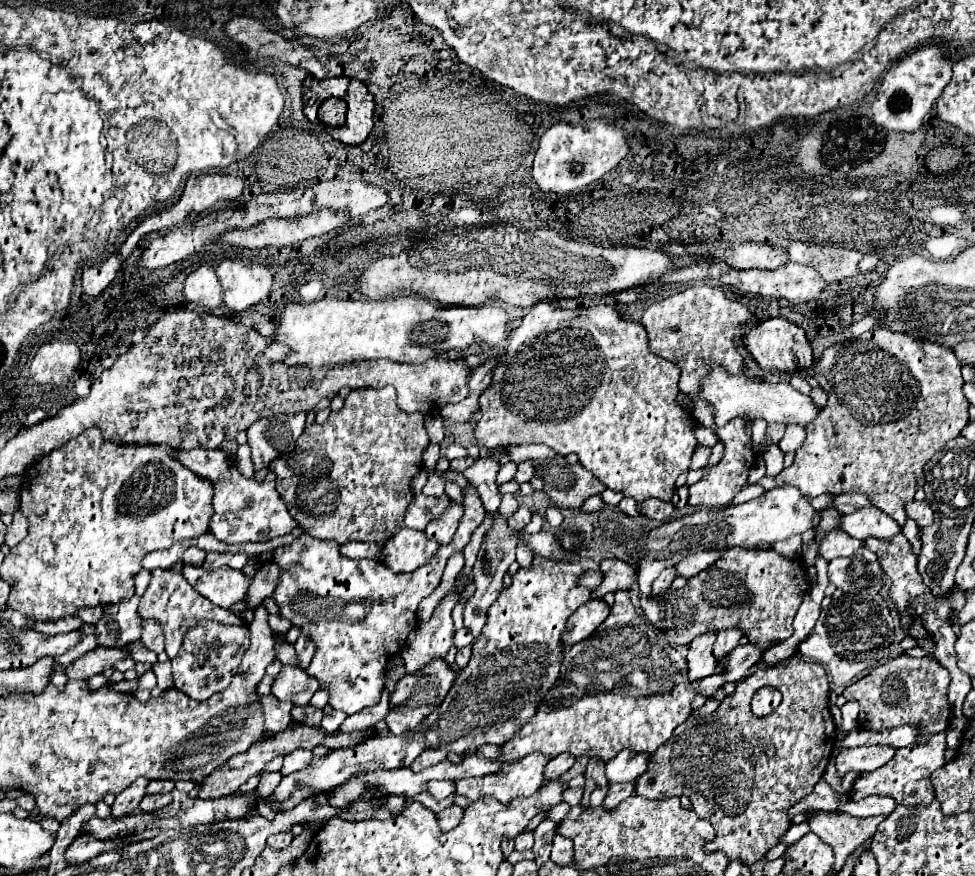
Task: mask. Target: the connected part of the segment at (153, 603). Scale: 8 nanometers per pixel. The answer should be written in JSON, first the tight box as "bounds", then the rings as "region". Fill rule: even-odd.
{"bounds":[140,570,244,658],"region":[[[152,570],[152,580],[148,590],[144,592],[144,596],[140,598],[140,616],[142,618],[156,618],[162,628],[164,628],[164,636],[166,636],[166,654],[170,658],[174,658],[180,650],[180,644],[184,640],[184,634],[188,632],[188,628],[196,626],[202,620],[216,620],[222,624],[244,624],[242,618],[238,618],[236,614],[232,614],[230,610],[224,608],[216,608],[216,604],[204,600],[204,596],[200,596],[200,592],[196,592],[180,572],[176,570]]]}

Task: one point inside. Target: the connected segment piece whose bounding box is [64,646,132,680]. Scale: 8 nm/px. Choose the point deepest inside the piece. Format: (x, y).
(96, 661)

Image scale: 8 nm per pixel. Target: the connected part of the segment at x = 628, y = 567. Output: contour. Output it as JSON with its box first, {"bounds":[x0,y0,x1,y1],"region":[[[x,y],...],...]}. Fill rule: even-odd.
{"bounds":[592,558,636,598],"region":[[[606,558],[600,562],[600,570],[604,580],[598,590],[592,592],[592,598],[602,598],[606,592],[612,592],[616,588],[628,590],[636,582],[636,566],[632,566],[630,562]]]}

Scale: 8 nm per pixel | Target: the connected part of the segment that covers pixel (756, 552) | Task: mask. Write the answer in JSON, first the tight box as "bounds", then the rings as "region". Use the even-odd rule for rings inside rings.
{"bounds":[640,548,810,648],"region":[[[730,548],[724,552],[712,568],[706,568],[704,572],[696,574],[686,582],[680,590],[666,590],[658,594],[656,598],[640,598],[642,610],[650,624],[654,624],[670,644],[688,646],[696,636],[712,630],[724,630],[724,628],[740,628],[742,634],[748,638],[750,644],[756,644],[758,648],[770,648],[778,642],[788,640],[794,634],[792,620],[798,612],[798,606],[804,598],[804,594],[810,590],[810,582],[806,578],[806,572],[802,570],[802,562],[798,560],[786,560],[778,556],[772,548]]]}

